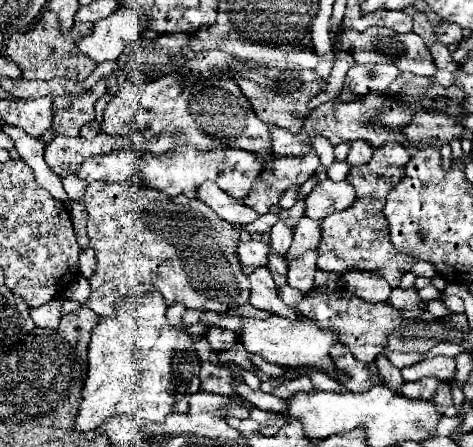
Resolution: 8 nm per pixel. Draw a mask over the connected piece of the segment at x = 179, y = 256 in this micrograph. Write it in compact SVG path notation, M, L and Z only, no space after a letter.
M90 182L84 194L84 206L88 212L90 248L96 252L98 262L96 274L88 280L92 292L86 306L98 316L116 316L116 300L146 296L152 288L164 296L166 306L184 304L188 310L212 310L222 314L248 302L248 278L238 262L240 232L204 202L188 200L182 194L170 198L160 190L138 188L130 182Z

